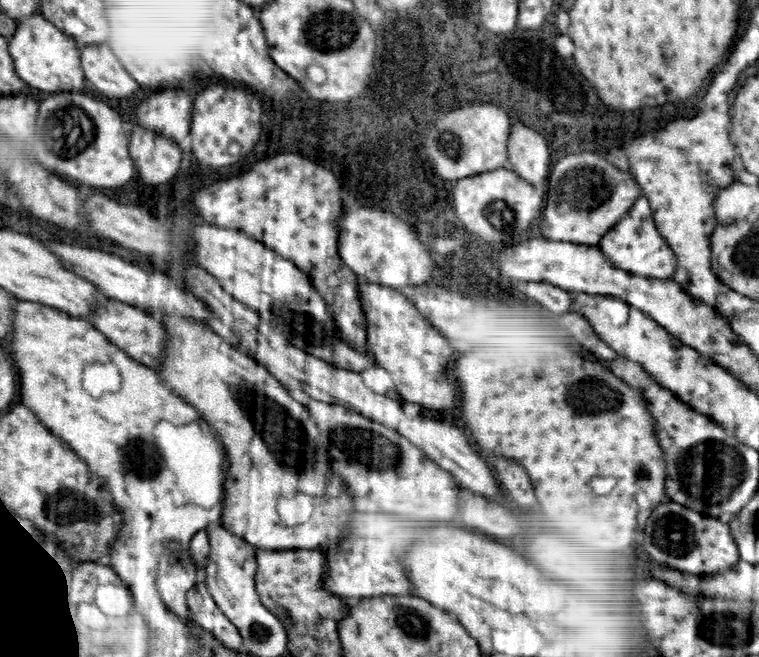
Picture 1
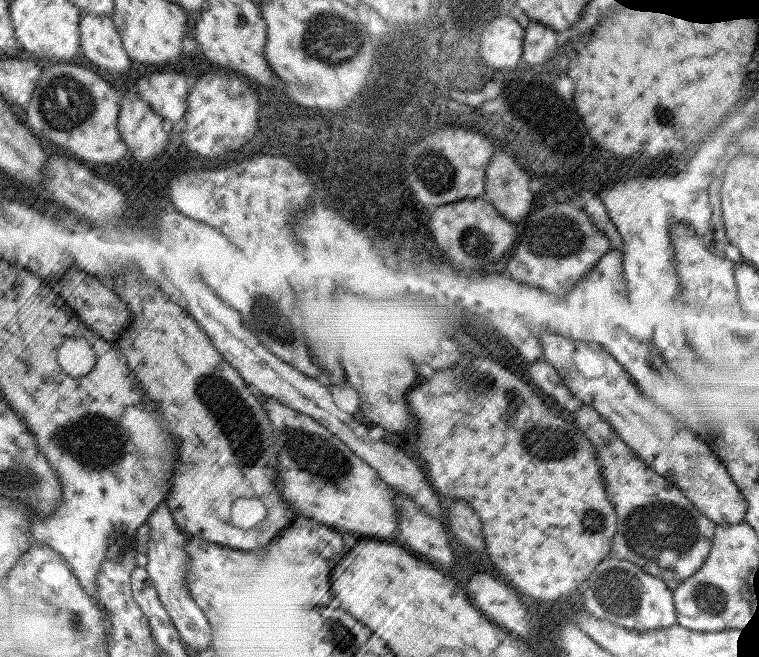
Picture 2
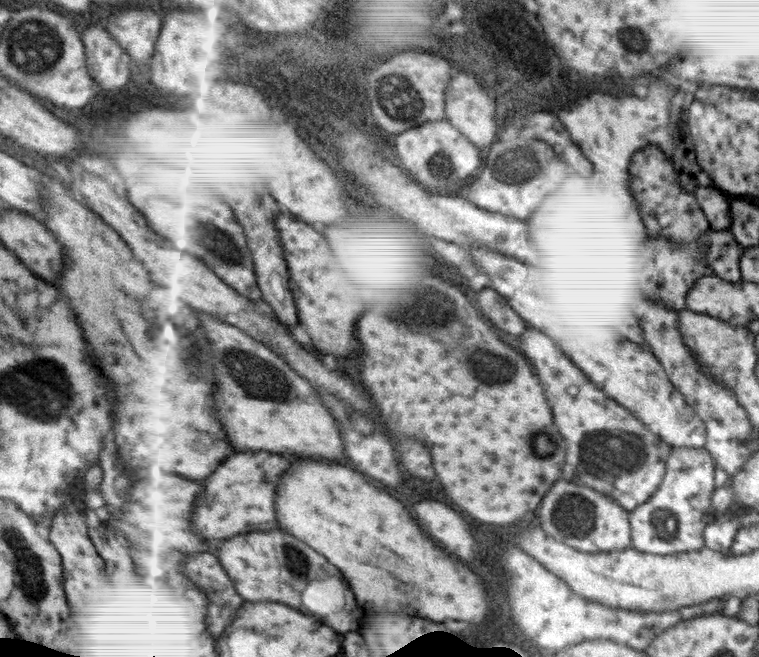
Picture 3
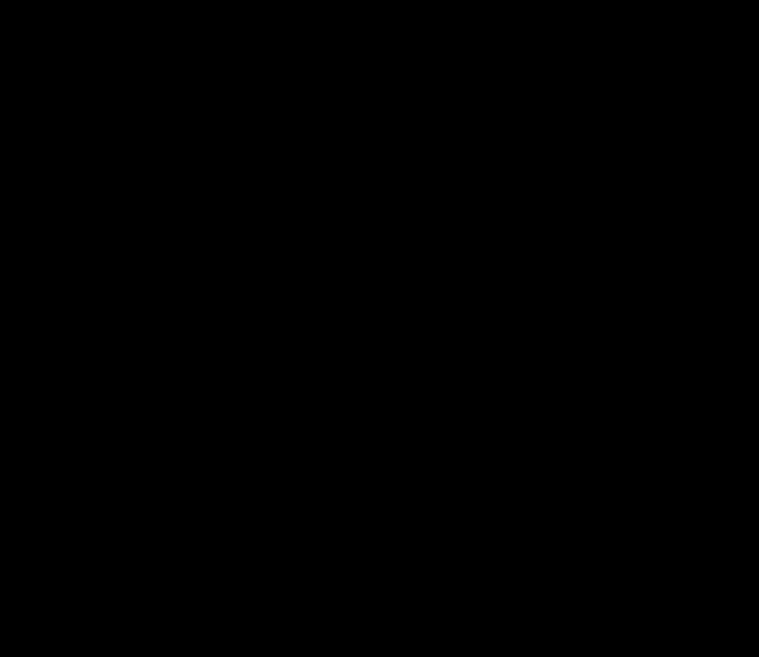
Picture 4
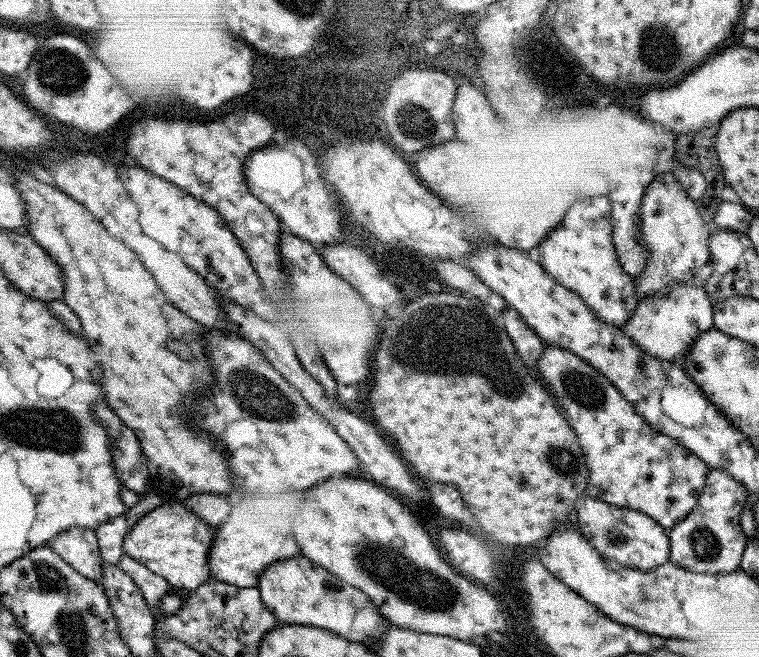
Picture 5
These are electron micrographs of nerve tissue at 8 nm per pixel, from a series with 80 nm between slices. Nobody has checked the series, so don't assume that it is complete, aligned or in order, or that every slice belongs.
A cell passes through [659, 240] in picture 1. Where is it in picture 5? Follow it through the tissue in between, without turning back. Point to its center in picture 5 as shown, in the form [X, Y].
[579, 253]

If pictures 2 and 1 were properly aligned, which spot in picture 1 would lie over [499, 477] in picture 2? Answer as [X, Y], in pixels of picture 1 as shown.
[539, 438]

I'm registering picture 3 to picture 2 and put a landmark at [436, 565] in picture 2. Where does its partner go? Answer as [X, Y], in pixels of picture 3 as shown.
[391, 493]

